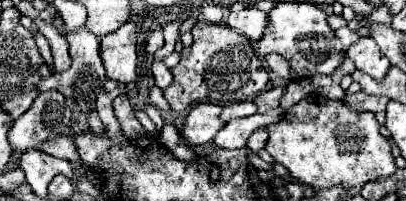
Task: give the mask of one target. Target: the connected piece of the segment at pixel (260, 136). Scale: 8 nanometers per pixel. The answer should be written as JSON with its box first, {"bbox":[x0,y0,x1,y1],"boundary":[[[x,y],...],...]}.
{"bbox":[248,128,266,152],"boundary":[[[266,128],[256,130],[256,132],[250,136],[250,140],[248,140],[248,148],[250,148],[252,152],[260,152],[264,146],[266,146]]]}

